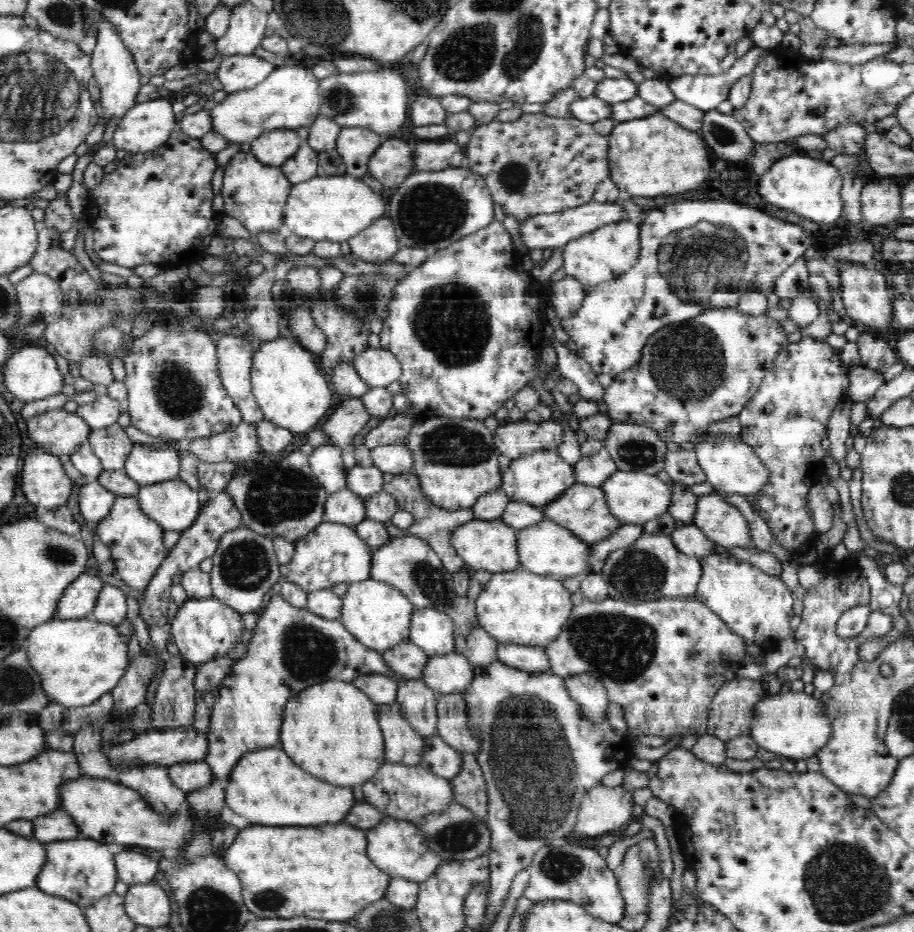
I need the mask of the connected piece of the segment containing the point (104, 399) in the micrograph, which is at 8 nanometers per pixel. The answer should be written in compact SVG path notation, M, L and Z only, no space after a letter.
M100 396L90 404L78 405L76 414L83 418L91 428L104 429L117 424L125 403L118 402L110 396Z

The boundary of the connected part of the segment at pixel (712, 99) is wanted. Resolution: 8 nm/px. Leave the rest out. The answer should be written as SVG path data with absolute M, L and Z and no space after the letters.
M752 47L726 71L719 75L686 75L670 79L668 86L677 99L704 110L714 110L728 98L731 87L744 76L750 76L761 59L760 48Z

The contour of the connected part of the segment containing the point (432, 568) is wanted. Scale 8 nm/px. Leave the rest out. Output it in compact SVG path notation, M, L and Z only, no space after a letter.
M412 535L393 537L380 548L374 549L372 556L372 580L391 584L401 590L412 601L416 610L432 608L448 615L454 620L456 638L466 640L466 636L469 636L472 630L480 627L475 602L470 601L467 595L456 594L452 584L453 574L444 568L440 557L427 541Z

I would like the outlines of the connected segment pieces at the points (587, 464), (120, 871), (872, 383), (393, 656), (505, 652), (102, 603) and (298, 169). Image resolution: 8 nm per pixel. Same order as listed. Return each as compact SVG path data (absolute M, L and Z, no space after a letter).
M604 447L596 455L583 456L573 468L577 483L596 487L600 487L600 484L610 479L618 470L612 456Z
M126 849L115 856L117 876L127 885L150 883L159 876L159 862L140 852Z
M863 365L848 368L849 401L864 402L876 396L876 392L887 382L883 373L866 368Z
M406 640L396 647L381 652L387 666L408 679L421 679L424 668L427 667L429 656L426 651Z
M499 643L496 650L503 664L526 672L551 672L544 647Z
M104 584L99 599L96 600L96 606L91 612L91 617L116 626L127 619L126 614L128 614L126 594L116 586Z
M302 144L296 154L281 167L288 181L299 184L314 178L318 172L318 154L310 145Z

